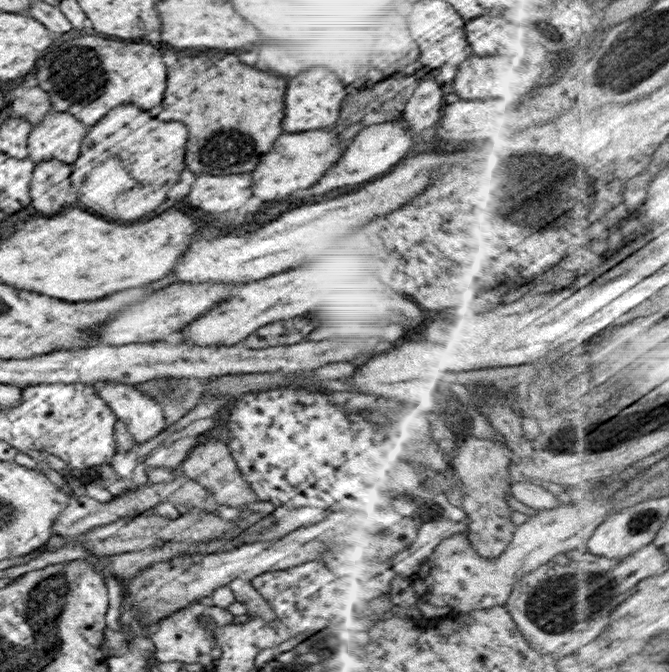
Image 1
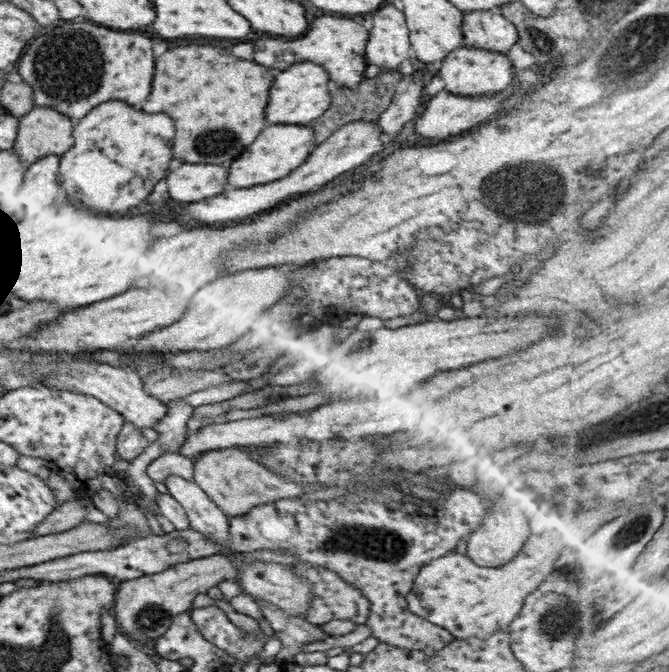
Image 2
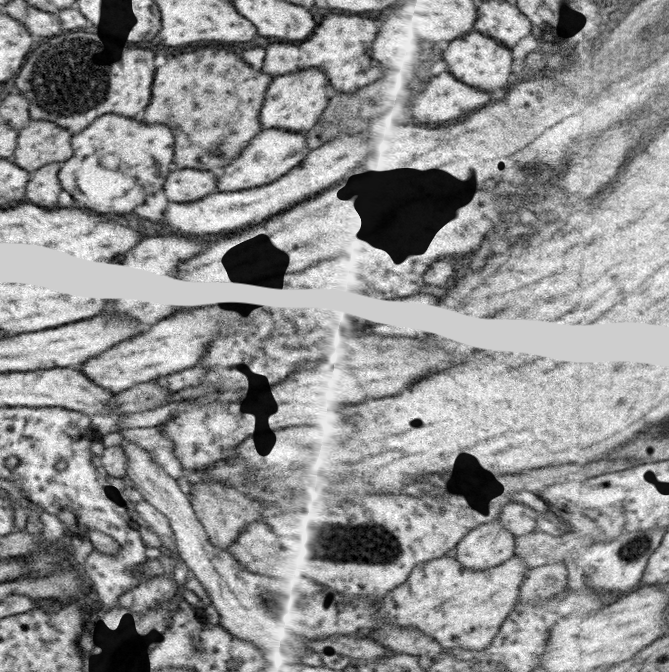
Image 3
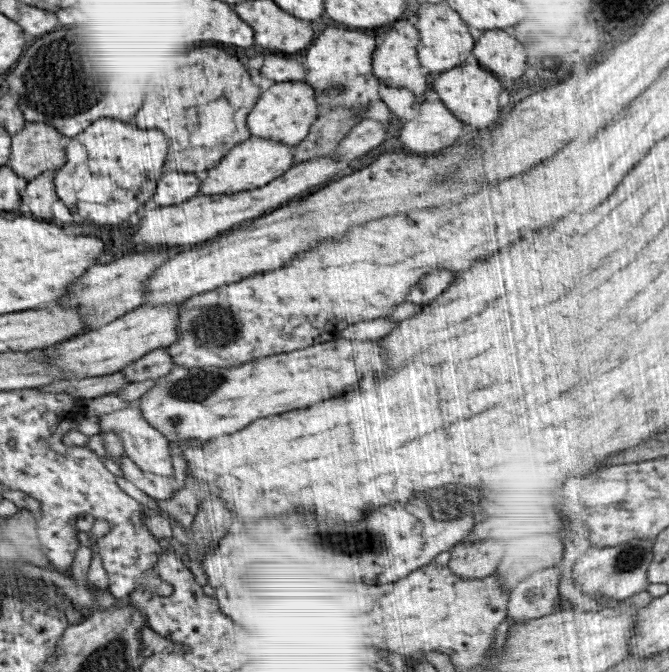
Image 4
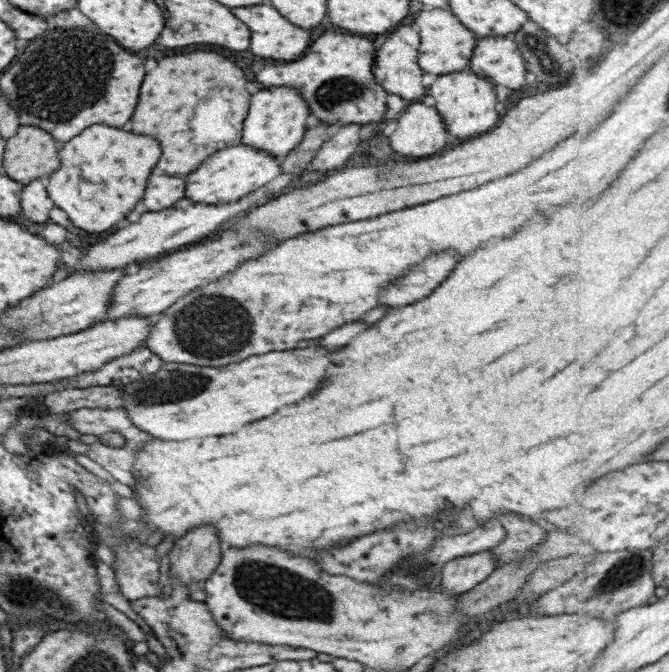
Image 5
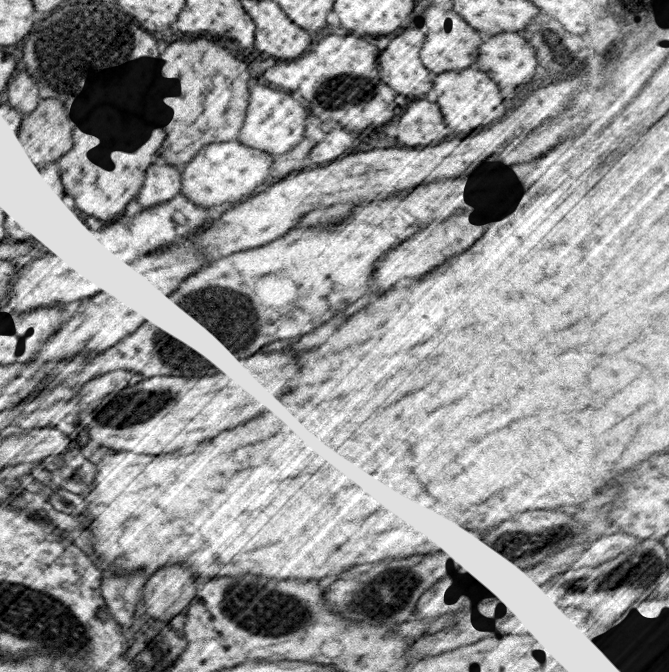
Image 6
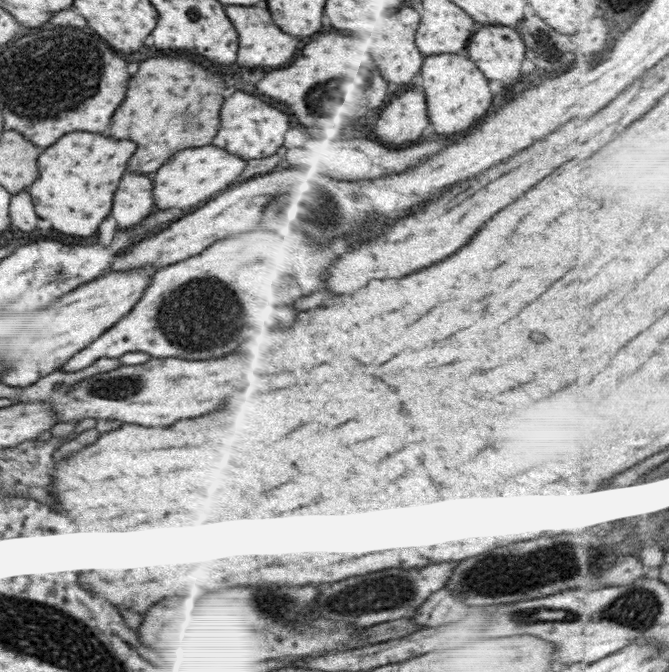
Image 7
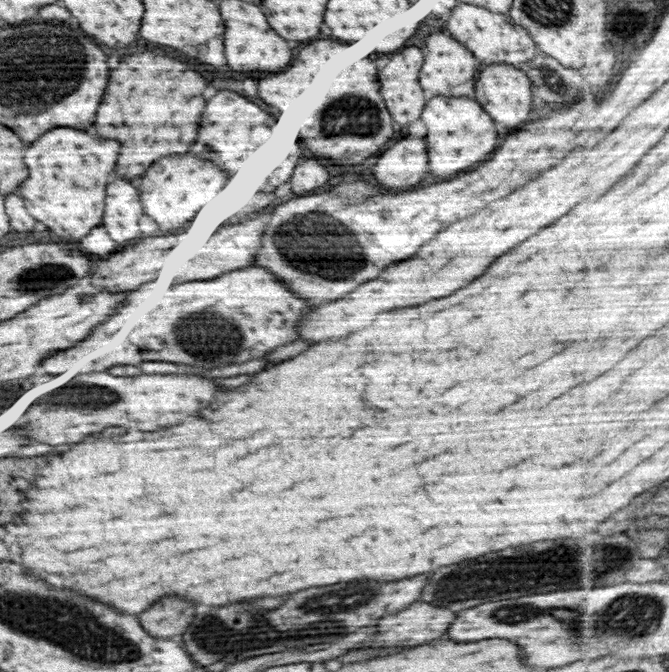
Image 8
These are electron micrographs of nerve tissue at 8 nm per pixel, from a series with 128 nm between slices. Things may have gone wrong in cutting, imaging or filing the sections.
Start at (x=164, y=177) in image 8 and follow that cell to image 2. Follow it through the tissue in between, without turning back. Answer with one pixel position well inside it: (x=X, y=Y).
(x=278, y=150)

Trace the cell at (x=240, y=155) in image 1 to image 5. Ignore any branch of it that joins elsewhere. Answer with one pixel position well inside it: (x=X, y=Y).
(x=194, y=104)

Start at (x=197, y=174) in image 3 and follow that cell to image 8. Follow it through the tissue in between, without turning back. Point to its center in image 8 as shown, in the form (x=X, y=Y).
(x=123, y=208)

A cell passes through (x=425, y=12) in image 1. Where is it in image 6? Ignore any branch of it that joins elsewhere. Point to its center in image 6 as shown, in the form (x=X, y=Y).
(x=450, y=47)

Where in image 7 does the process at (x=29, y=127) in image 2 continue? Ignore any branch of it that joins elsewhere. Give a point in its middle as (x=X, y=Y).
(x=12, y=162)

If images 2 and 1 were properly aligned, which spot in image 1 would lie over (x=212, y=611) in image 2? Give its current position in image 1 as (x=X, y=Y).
(x=202, y=614)

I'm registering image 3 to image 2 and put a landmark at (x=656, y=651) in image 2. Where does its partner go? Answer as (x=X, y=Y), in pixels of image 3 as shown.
(x=649, y=646)

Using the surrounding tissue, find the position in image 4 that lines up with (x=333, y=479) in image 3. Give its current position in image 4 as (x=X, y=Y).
(x=336, y=476)

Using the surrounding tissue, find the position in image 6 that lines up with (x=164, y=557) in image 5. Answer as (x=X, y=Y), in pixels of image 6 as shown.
(x=151, y=572)

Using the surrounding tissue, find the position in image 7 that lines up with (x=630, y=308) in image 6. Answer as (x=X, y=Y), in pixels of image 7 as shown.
(x=619, y=291)

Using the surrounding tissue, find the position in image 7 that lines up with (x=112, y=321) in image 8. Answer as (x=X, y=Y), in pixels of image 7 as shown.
(x=110, y=319)

